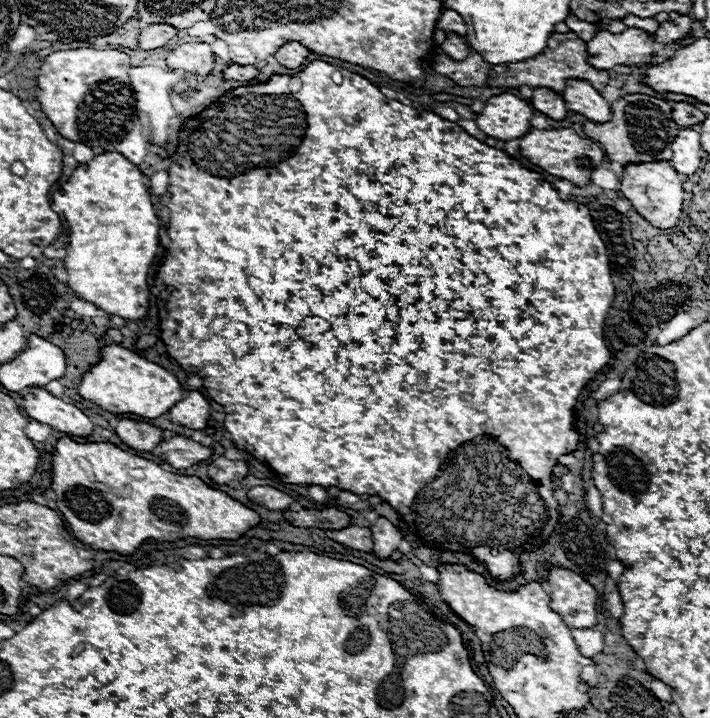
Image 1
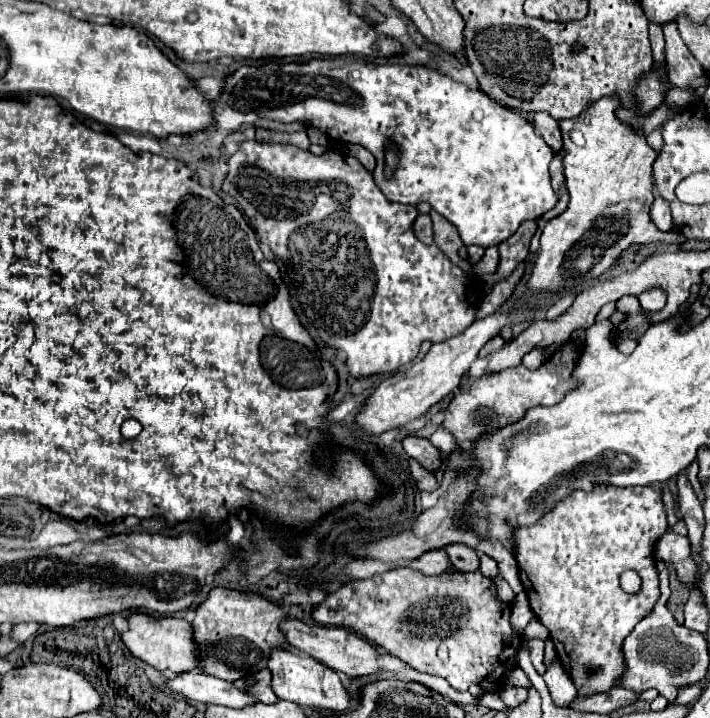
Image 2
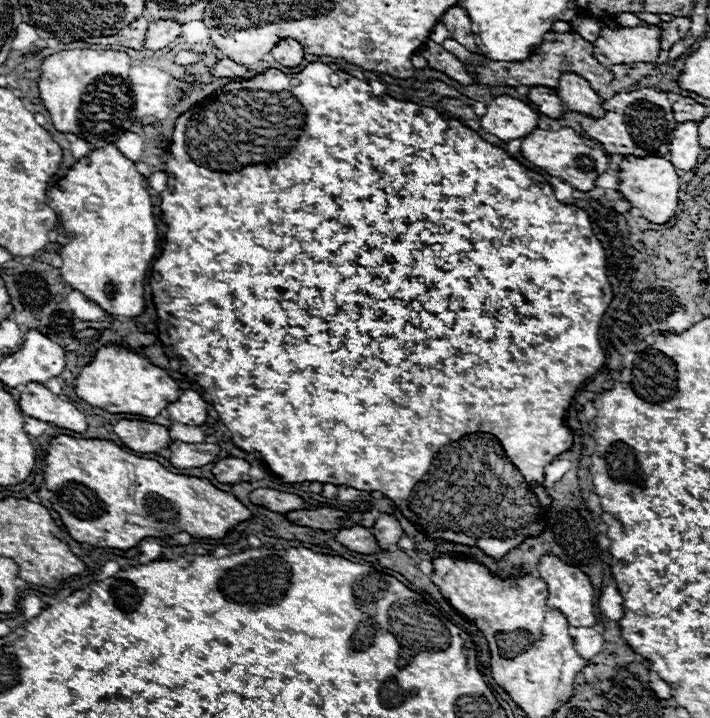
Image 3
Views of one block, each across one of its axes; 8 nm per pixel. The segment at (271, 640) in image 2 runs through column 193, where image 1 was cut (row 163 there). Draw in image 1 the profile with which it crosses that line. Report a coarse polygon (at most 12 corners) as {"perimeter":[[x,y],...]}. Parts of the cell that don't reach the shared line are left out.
{"perimeter":[[626,94],[604,124],[582,120],[606,160],[670,160],[672,106]]}

